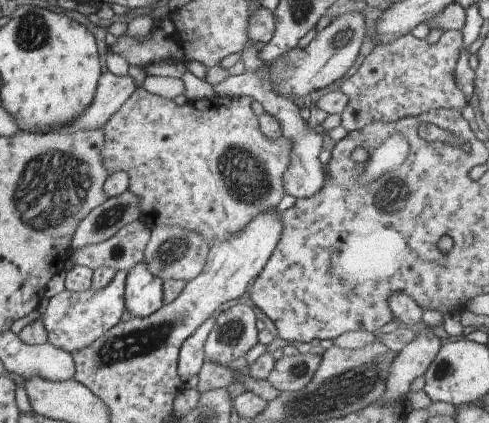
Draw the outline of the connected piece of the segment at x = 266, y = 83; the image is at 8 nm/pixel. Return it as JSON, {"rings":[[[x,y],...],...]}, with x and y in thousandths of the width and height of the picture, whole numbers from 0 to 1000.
{"rings":[[[517,95],[503,99],[503,106],[489,123],[491,139],[501,156],[497,170],[489,177],[468,180],[446,201],[436,201],[436,210],[448,227],[511,227],[519,239],[538,251],[538,265],[560,277],[577,307],[577,324],[587,326],[597,338],[593,359],[593,385],[577,421],[577,447],[581,459],[618,470],[646,461],[663,437],[663,409],[652,383],[652,359],[658,345],[658,324],[673,317],[673,307],[663,305],[654,317],[630,305],[626,291],[616,281],[609,267],[609,253],[603,251],[595,232],[579,227],[566,213],[560,213],[556,196],[548,187],[526,182],[526,170],[542,156],[542,144],[532,137],[532,111],[538,104],[521,102]]]}

